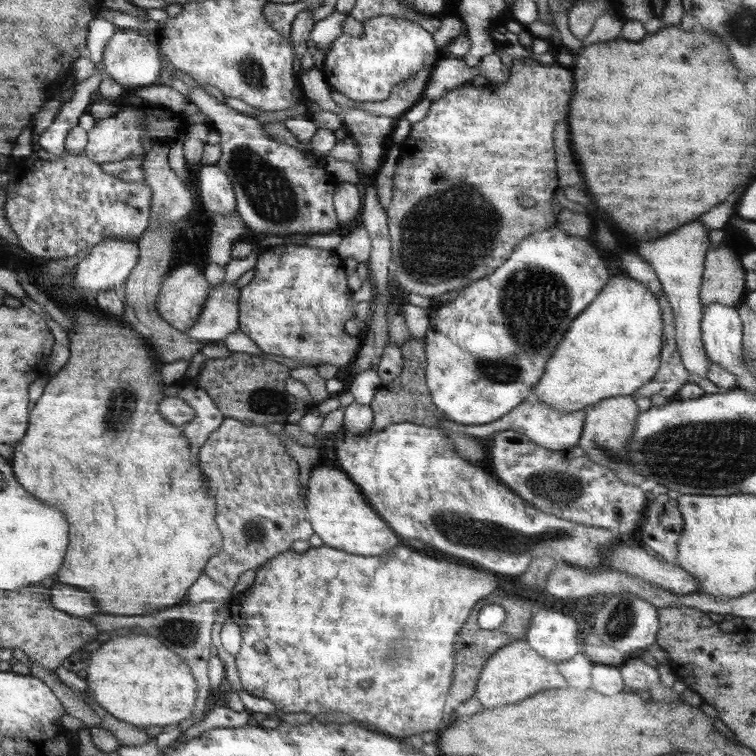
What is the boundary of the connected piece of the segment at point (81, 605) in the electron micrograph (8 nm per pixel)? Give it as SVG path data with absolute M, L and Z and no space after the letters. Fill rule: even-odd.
M54 584L50 589L50 600L54 607L66 614L87 619L100 614L92 594L86 594L80 588L74 588L69 584Z

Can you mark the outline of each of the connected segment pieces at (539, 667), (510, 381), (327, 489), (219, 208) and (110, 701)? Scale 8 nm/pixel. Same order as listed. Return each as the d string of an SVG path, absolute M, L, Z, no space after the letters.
M518 640L502 648L502 652L496 652L482 667L476 698L480 700L484 709L490 709L506 706L506 704L516 704L538 692L567 688L569 684L565 676L561 675L559 665L546 660L546 657L532 650L525 640Z
M557 224L545 231L533 232L525 239L522 239L517 244L516 250L510 255L510 258L506 259L506 263L502 264L502 267L499 267L493 275L488 275L486 278L469 284L468 287L463 288L459 292L455 300L445 305L434 304L429 308L429 327L424 336L424 340L426 340L425 356L428 360L425 376L428 381L429 392L433 397L434 406L442 411L446 418L449 416L450 420L464 425L486 424L510 414L510 412L514 411L514 408L519 407L520 404L530 398L531 392L534 391L534 386L539 383L539 380L545 374L551 355L554 355L559 344L562 343L573 320L597 298L598 292L605 288L606 282L609 282L609 280L610 272L608 272L608 266L606 266L600 250L592 242L588 242L584 238L570 236Z
M316 465L312 468L307 486L307 516L318 533L317 542L324 545L332 544L331 547L357 553L358 556L380 556L400 544L394 529L376 514L361 488L343 470L334 466Z
M217 165L202 166L198 172L198 192L202 207L212 215L229 215L236 211L235 193L230 177Z
M122 632L122 634L128 634L128 636L114 636L102 648L92 652L88 660L88 668L85 668L88 675L84 679L87 684L90 682L87 693L96 698L96 702L104 710L108 710L112 716L137 727L165 727L179 724L182 720L193 716L200 694L196 677L186 660L180 658L170 648L166 648L158 638L146 632Z

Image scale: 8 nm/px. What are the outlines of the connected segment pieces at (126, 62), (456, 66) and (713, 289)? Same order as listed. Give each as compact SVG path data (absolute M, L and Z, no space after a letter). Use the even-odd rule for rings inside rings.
M117 28L104 49L103 59L108 78L114 79L124 92L134 93L138 87L156 85L161 74L161 56L157 46L146 35L134 29Z
M441 55L433 66L431 75L424 88L424 97L431 102L460 85L469 84L478 74L476 66L472 68L457 56Z
M730 246L709 248L705 256L703 281L699 297L705 307L722 303L735 307L744 298L744 268L740 256Z

